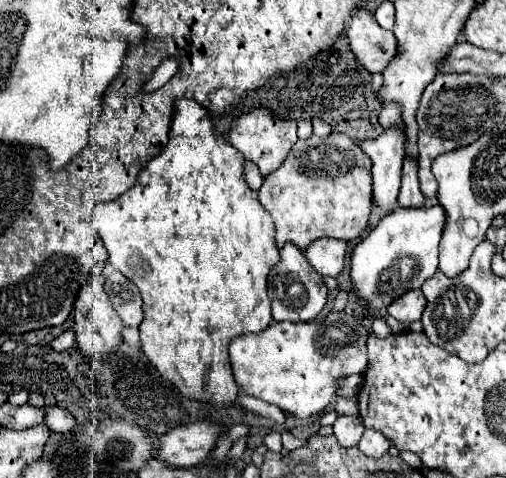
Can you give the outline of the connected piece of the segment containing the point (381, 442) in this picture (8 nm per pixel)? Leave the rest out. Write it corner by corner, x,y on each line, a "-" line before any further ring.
366,429
362,439
360,439
360,443
358,443
358,449
366,457
372,457
372,459
382,457
388,451
388,447
390,447
390,441
382,433
378,433
374,429

